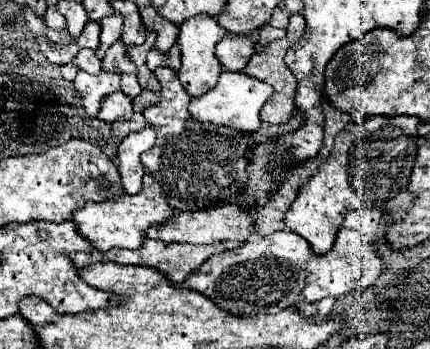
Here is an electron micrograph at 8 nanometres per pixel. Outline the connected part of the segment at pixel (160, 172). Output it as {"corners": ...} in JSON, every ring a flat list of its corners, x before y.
{"corners":[[157,68,155,76,161,84,161,100,143,112,147,124,157,132,157,142,141,154,143,168,161,184,167,204,175,210,199,210,233,204,247,184,247,162,255,140,251,136,235,136,227,128,203,128,191,120,187,106,189,96,183,92,179,78,169,68]]}

